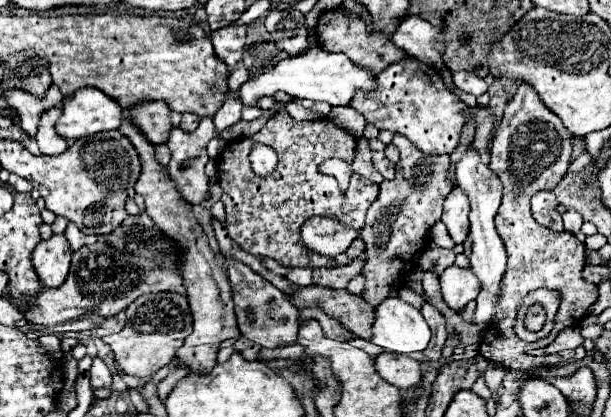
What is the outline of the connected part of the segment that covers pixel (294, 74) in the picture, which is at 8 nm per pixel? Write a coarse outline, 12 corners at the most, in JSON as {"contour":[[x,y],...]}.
{"contour":[[315,46],[249,74],[243,106],[287,92],[347,106],[375,74]]}

